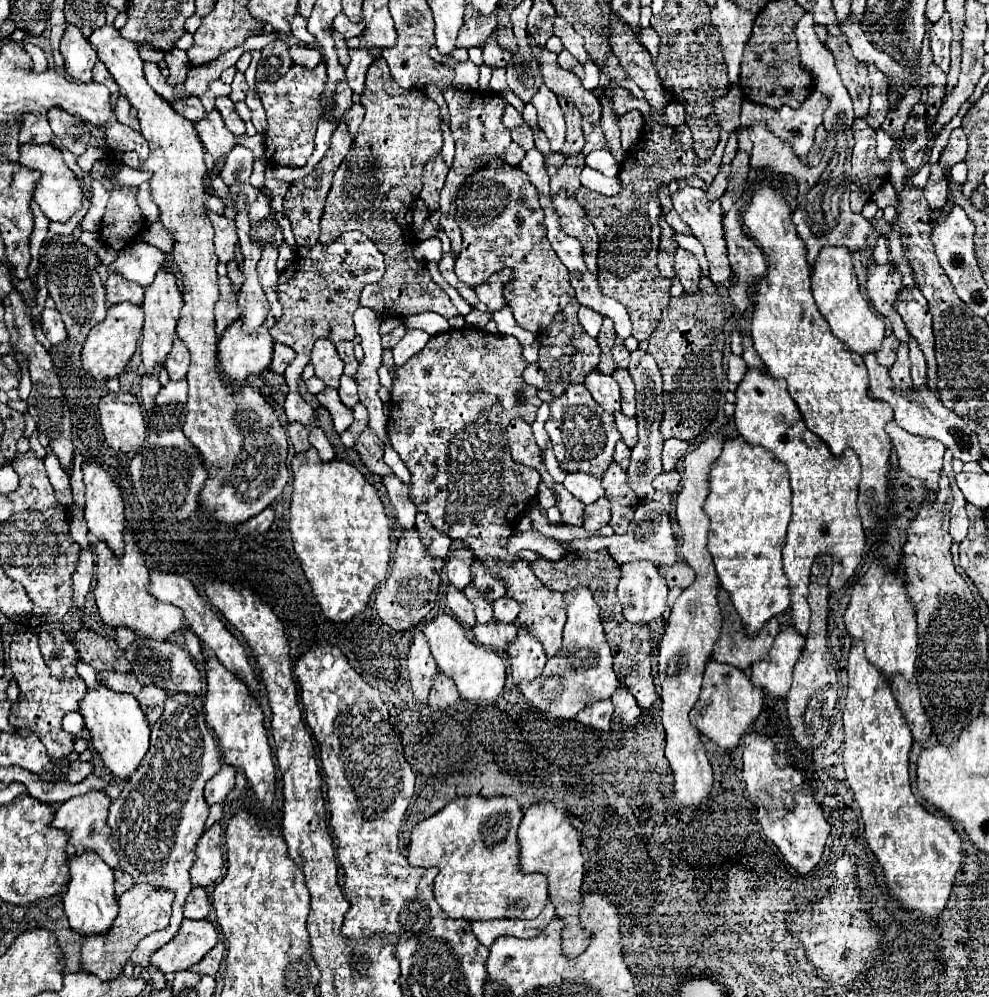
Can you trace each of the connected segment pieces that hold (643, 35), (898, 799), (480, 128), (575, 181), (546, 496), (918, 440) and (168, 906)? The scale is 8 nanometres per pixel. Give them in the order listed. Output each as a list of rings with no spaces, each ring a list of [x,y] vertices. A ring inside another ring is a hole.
[[[652,26],[642,28],[640,34],[638,34],[638,38],[640,38],[640,44],[642,44],[642,46],[650,52],[650,56],[654,58],[654,56],[658,54],[658,44],[660,44],[660,38],[658,38],[658,34],[654,32],[654,28],[652,28]]]
[[[854,640],[848,658],[848,696],[844,708],[844,770],[854,798],[862,808],[866,840],[884,868],[892,896],[924,918],[936,918],[954,884],[962,862],[962,838],[952,822],[930,814],[912,794],[908,752],[912,732],[896,704],[888,680],[866,660],[864,642]]]
[[[448,88],[444,94],[444,100],[450,108],[450,130],[452,130],[452,138],[456,144],[456,156],[454,162],[450,166],[446,184],[440,192],[440,210],[442,210],[442,218],[440,224],[444,226],[442,230],[446,232],[446,236],[452,242],[452,250],[460,252],[462,246],[462,234],[460,234],[460,226],[456,224],[454,216],[456,216],[456,192],[460,190],[460,186],[464,184],[464,180],[476,170],[476,168],[484,168],[488,162],[492,162],[494,158],[504,160],[504,152],[510,146],[510,130],[502,124],[502,112],[506,102],[496,94],[496,92],[488,92],[488,94],[480,94],[480,92],[460,92],[456,88]]]
[[[584,154],[566,156],[564,164],[558,168],[558,172],[550,178],[550,194],[558,194],[560,190],[566,190],[568,196],[574,196],[580,188],[580,172],[584,168]]]
[[[542,482],[540,490],[538,490],[538,504],[542,510],[548,510],[550,506],[554,506],[554,492]]]
[[[894,420],[886,424],[886,432],[892,440],[892,446],[896,448],[898,466],[910,476],[924,480],[926,488],[936,494],[936,484],[940,478],[938,472],[942,468],[942,456],[946,450],[944,444],[926,436],[904,432]]]
[[[134,884],[128,892],[124,892],[118,898],[120,914],[110,928],[108,934],[102,936],[84,936],[82,938],[82,966],[86,972],[96,974],[100,980],[114,980],[124,972],[124,966],[130,958],[130,952],[136,950],[136,944],[156,932],[162,930],[170,924],[170,914],[172,914],[172,900],[174,892],[166,888],[156,888],[150,884]]]

